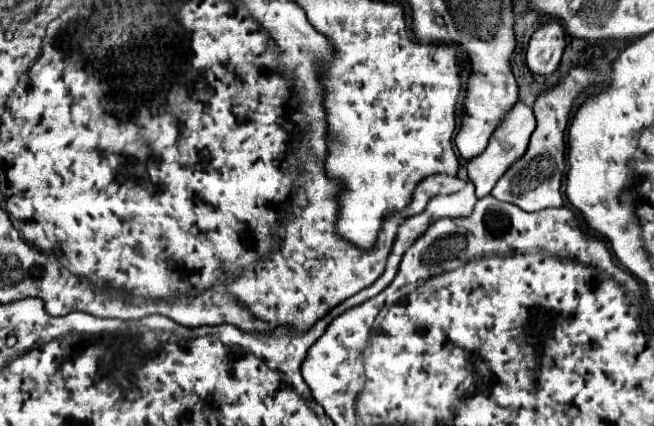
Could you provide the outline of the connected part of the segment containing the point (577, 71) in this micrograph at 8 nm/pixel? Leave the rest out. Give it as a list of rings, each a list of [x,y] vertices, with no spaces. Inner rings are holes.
[[[573,68],[551,92],[537,98],[533,104],[533,112],[537,118],[537,128],[531,136],[529,148],[525,156],[509,168],[509,172],[495,184],[493,196],[501,202],[509,202],[519,206],[525,212],[537,212],[543,208],[557,208],[563,204],[561,198],[561,178],[565,172],[565,138],[563,132],[567,128],[567,118],[575,96],[587,88],[589,84],[597,82],[597,76],[585,68]]]

